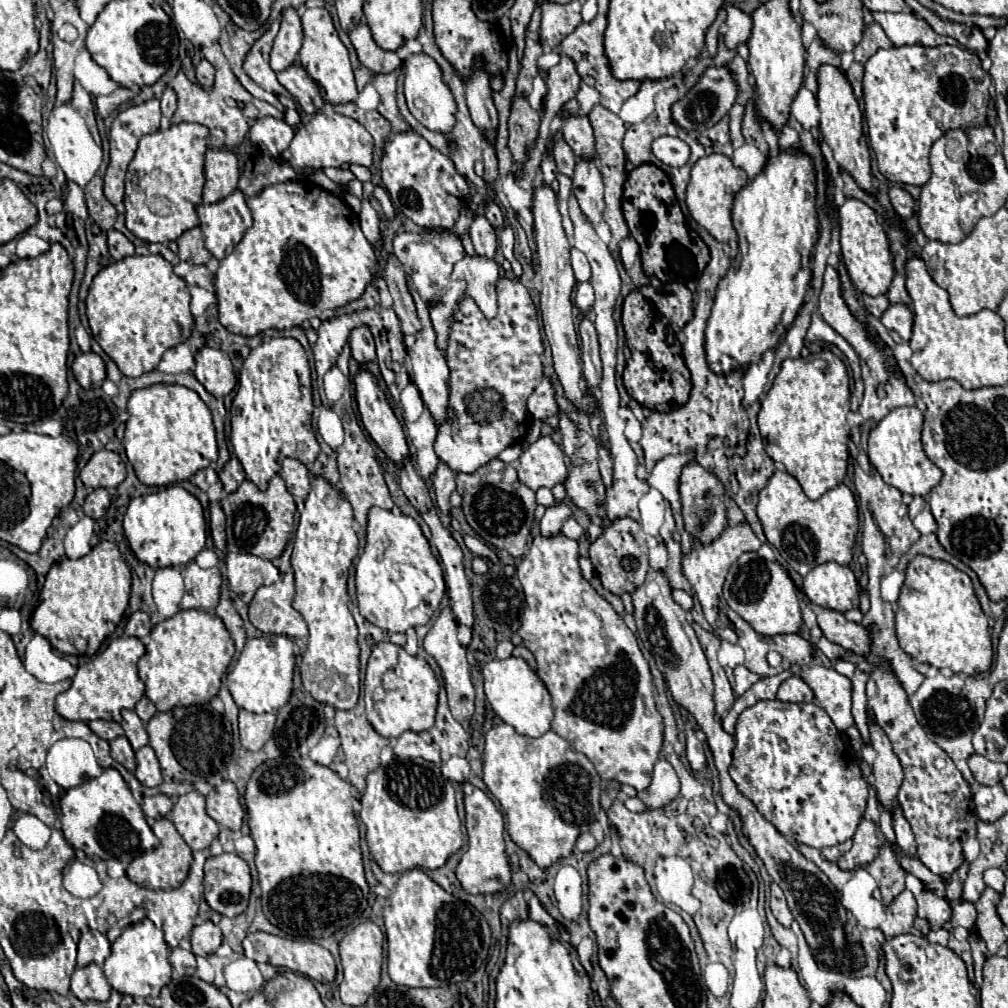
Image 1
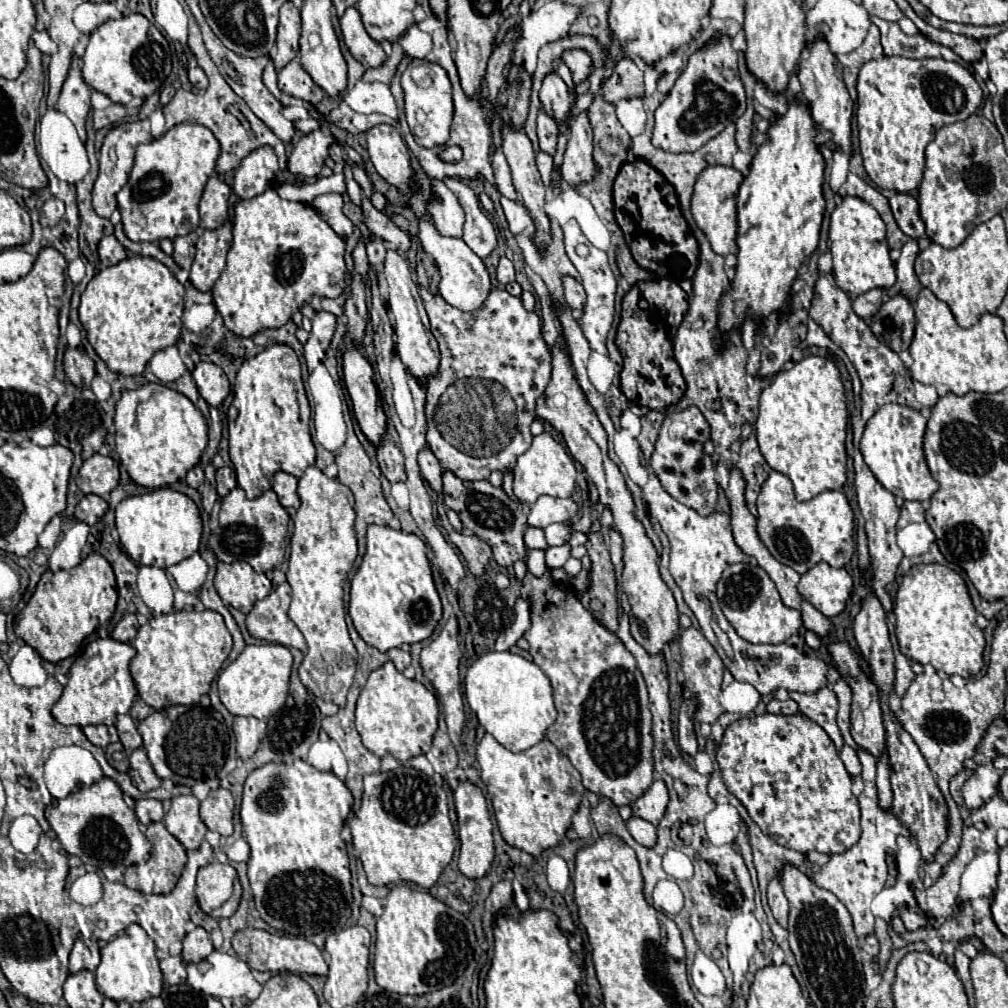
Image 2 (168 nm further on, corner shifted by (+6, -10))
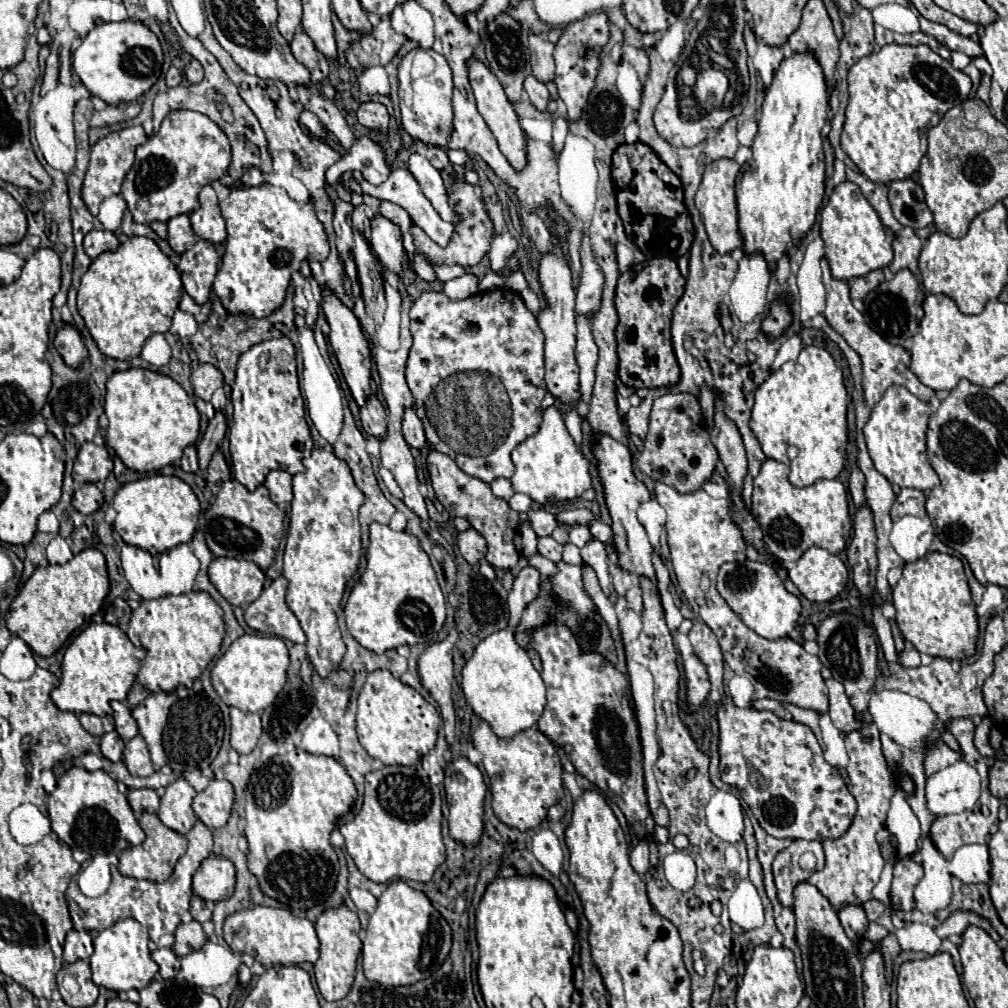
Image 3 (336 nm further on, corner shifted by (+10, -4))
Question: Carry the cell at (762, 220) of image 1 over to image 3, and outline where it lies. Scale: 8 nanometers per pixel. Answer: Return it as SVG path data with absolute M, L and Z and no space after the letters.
M810 54L786 58L762 102L752 158L736 178L742 250L762 252L770 268L810 232L824 196L824 152L820 130L828 114L828 88L818 60Z

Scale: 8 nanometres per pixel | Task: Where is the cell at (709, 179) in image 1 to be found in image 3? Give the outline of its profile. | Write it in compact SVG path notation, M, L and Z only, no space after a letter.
M714 160L712 164L706 166L704 176L702 176L702 184L696 192L696 208L702 214L702 222L706 226L710 244L714 244L714 248L722 254L730 254L734 248L742 246L740 240L740 232L738 232L738 214L736 214L736 196L734 196L734 184L736 184L736 176L740 172L740 166L734 160Z

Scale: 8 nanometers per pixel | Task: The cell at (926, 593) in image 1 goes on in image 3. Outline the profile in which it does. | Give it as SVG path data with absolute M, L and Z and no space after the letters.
M932 552L926 558L906 564L900 582L892 590L892 598L896 624L920 654L958 662L974 656L978 642L978 616L960 558Z

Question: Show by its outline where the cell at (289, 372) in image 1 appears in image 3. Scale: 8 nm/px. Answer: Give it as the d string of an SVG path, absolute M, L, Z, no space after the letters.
M286 336L264 340L242 354L242 360L238 360L237 363L236 377L232 385L232 404L234 404L234 418L228 432L228 440L230 440L232 474L240 484L244 484L252 492L256 486L264 484L264 478L270 470L286 470L290 474L298 474L304 470L302 458L310 456L312 452L312 436L304 418L304 400L298 388L294 346Z

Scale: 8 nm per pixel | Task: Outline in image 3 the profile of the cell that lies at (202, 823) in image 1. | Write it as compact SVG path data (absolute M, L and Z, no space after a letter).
M178 778L168 784L158 810L158 818L162 820L162 824L176 830L178 834L188 834L198 820L192 810L194 796L194 788L184 778Z

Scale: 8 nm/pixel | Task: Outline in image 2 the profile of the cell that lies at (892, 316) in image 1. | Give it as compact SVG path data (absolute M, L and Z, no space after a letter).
M896 294L888 298L872 316L870 330L890 350L902 352L910 348L910 342L914 338L914 326L916 318L910 300L904 294Z

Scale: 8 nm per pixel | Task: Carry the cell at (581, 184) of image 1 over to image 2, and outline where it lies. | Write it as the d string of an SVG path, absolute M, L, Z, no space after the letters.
M580 112L570 124L562 176L564 176L564 182L568 182L570 186L576 186L580 182L590 180L590 174L594 174L592 126L588 122L588 114Z

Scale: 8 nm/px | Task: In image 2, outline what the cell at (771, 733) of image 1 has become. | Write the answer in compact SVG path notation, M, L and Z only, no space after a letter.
M768 712L760 716L740 718L724 730L716 760L720 764L722 780L728 792L734 794L746 806L760 830L780 846L798 850L802 854L810 850L818 850L824 854L840 854L858 842L860 808L858 798L850 790L850 774L846 772L834 746L830 746L826 732L820 726L814 726L810 718L802 718L802 714L776 716Z

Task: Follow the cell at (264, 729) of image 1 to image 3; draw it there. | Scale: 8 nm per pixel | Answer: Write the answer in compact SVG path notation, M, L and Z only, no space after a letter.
M230 708L230 720L232 720L232 738L230 738L232 748L238 754L250 754L262 734L260 714Z

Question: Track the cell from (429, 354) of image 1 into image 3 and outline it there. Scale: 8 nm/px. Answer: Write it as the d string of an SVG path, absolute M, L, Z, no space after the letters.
M374 216L372 220L372 234L370 234L370 246L374 254L378 256L384 270L392 272L394 276L402 278L404 270L404 246L402 246L402 232L396 224L386 220L384 216Z

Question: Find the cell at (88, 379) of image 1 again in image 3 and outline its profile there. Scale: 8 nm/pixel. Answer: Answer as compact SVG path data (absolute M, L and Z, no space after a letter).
M64 324L58 330L58 334L54 338L54 346L56 346L58 354L62 356L62 360L66 364L70 364L70 368L80 368L84 358L88 356L88 350L86 350L78 330L74 326L70 326L70 324Z

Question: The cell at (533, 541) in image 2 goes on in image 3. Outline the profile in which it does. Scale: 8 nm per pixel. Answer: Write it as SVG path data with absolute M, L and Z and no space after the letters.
M538 538L538 552L554 562L560 560L562 554L562 544L558 544L554 538Z

